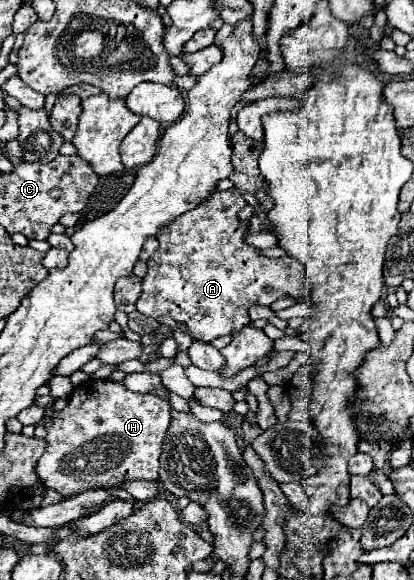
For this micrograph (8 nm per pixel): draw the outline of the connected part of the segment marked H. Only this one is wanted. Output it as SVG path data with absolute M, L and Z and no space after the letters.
M87 380L79 386L75 386L75 390L69 396L67 406L63 408L63 412L53 412L51 414L53 422L47 426L47 442L49 446L45 448L45 454L41 456L41 462L37 464L37 474L43 480L43 484L47 488L57 490L61 496L71 496L71 494L79 494L85 490L95 490L95 488L115 488L115 486L123 486L125 480L157 480L159 478L159 456L163 450L163 438L167 434L167 428L171 424L171 404L167 398L161 398L157 394L139 394L139 392L131 392L123 382L113 382L113 380Z

